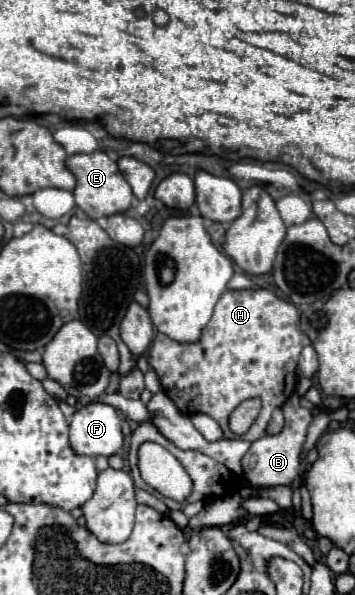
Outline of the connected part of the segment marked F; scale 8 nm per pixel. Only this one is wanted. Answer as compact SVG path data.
M86 404L78 408L70 422L70 446L80 456L114 456L122 448L124 436L118 414L106 404Z

